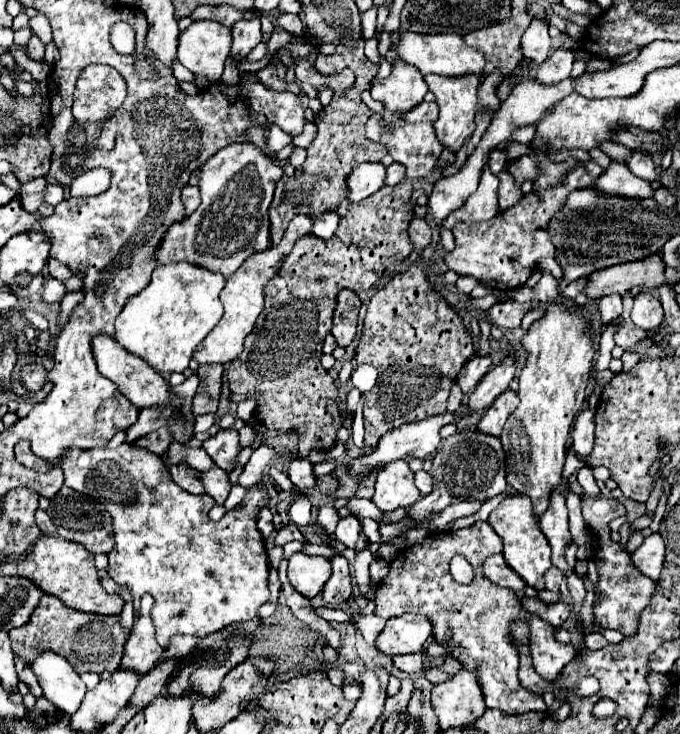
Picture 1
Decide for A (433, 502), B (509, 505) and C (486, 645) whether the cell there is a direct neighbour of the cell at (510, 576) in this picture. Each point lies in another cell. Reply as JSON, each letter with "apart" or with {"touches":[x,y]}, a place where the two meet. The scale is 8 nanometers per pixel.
{"A":"apart","B":{"touches":[514,569]},"C":{"touches":[489,578]}}

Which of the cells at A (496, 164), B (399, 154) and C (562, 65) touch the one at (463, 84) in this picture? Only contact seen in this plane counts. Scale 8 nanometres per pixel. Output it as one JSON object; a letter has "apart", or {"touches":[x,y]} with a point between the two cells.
{"A":"apart","B":{"touches":[437,136]},"C":"apart"}

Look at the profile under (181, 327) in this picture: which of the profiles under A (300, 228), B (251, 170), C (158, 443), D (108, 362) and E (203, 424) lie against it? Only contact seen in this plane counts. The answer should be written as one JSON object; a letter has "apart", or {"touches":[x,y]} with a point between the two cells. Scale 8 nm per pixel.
{"A":{"touches":[217,322]},"B":{"touches":[196,266]},"C":"apart","D":{"touches":[136,355]},"E":"apart"}

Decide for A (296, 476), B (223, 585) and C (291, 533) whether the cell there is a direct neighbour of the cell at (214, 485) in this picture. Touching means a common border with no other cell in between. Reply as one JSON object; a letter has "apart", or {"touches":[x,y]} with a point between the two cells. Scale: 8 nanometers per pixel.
{"A":"apart","B":{"touches":[210,497]},"C":"apart"}

